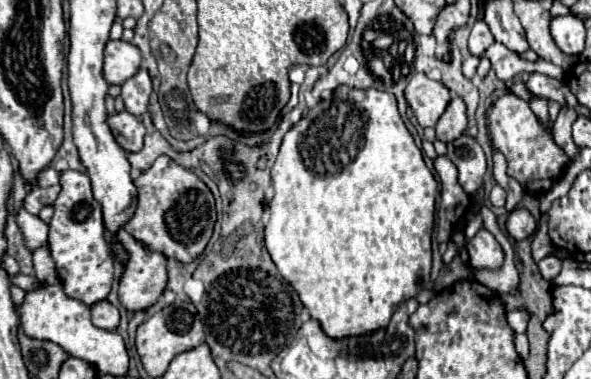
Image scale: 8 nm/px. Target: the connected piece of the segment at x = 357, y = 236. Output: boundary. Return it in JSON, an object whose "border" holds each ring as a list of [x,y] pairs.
{"border":[[[338,87],[330,101],[322,101],[316,107],[308,109],[308,113],[284,135],[278,159],[272,167],[272,183],[276,189],[274,199],[268,205],[268,223],[266,223],[266,249],[278,267],[280,275],[294,287],[302,305],[310,311],[310,317],[316,319],[322,331],[336,341],[346,337],[360,337],[372,331],[386,327],[394,315],[394,311],[406,303],[408,299],[416,297],[430,281],[430,267],[432,267],[432,229],[434,229],[434,209],[436,209],[436,195],[438,183],[432,171],[426,167],[422,151],[416,147],[410,131],[406,129],[400,113],[396,109],[396,101],[386,91],[376,89],[350,89]]]}

